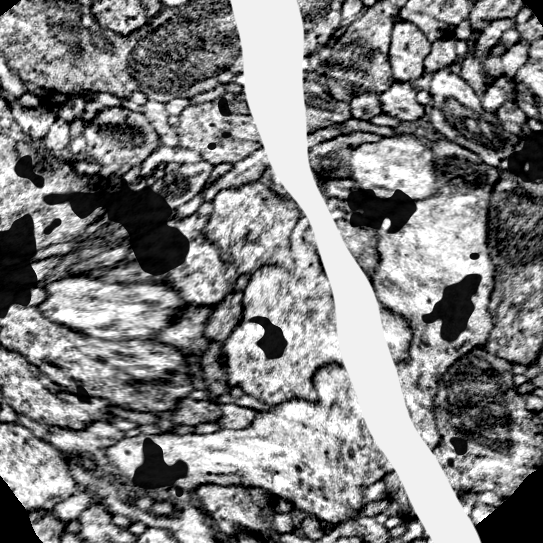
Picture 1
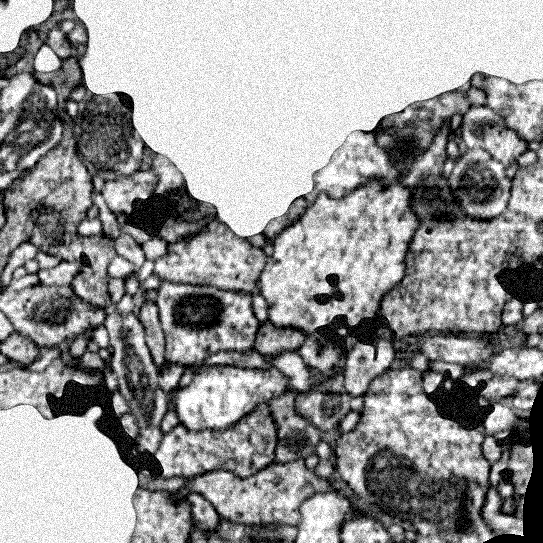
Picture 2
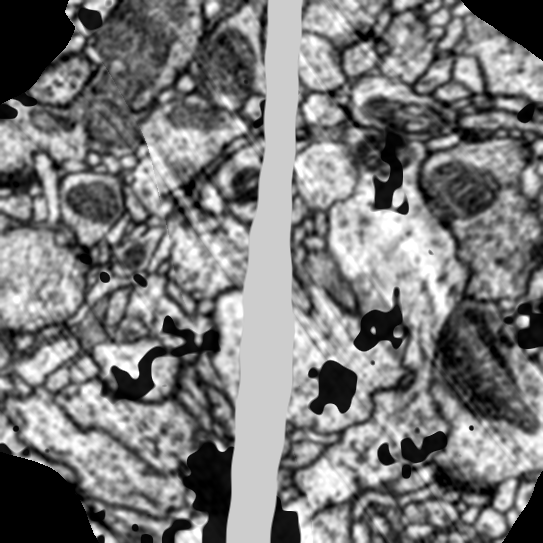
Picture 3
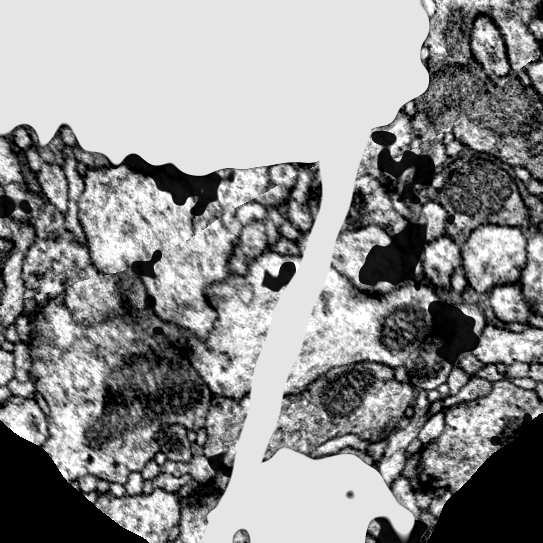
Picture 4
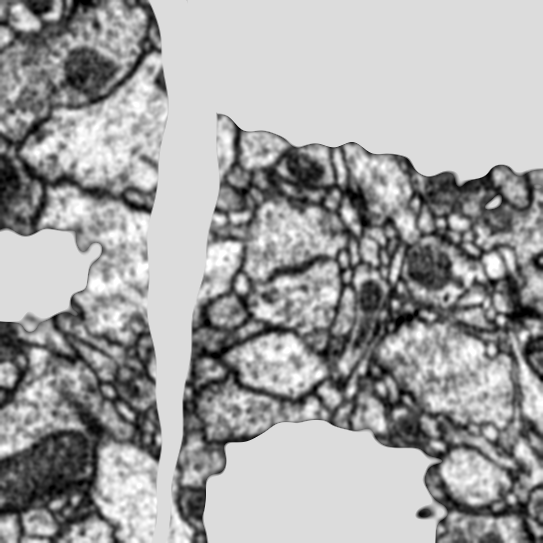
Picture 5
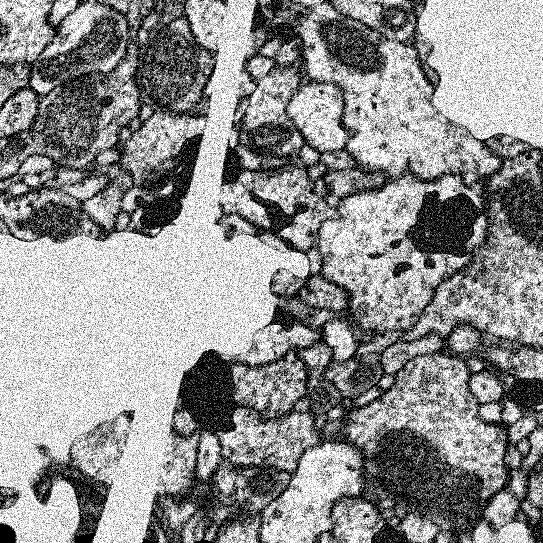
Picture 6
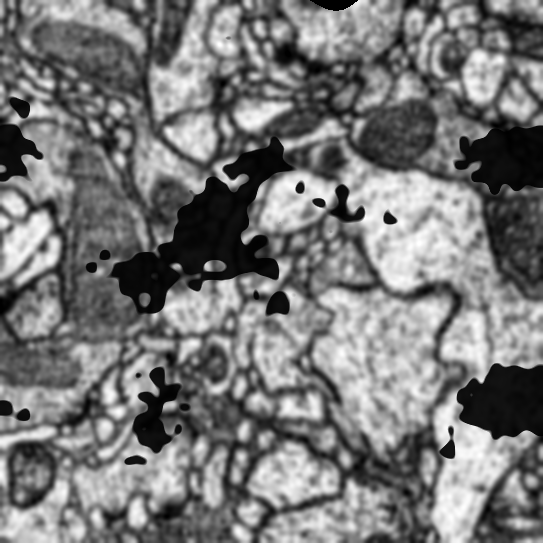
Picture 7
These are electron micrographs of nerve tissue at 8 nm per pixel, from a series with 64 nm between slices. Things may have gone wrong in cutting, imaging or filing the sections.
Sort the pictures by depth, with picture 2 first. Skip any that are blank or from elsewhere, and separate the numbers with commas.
2, 6, 5, 4, 3, 1, 7

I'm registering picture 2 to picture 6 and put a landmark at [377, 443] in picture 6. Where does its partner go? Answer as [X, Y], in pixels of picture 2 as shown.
[365, 471]

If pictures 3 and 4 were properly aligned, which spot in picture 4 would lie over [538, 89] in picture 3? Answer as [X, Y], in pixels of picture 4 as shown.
[445, 442]

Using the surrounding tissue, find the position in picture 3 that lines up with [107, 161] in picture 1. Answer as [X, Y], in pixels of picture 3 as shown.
[83, 227]

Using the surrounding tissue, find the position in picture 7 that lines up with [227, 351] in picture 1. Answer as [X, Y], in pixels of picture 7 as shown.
[360, 418]

